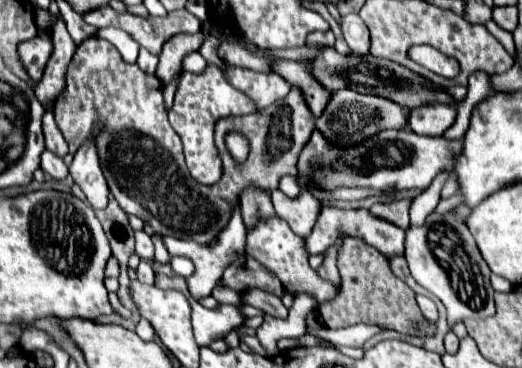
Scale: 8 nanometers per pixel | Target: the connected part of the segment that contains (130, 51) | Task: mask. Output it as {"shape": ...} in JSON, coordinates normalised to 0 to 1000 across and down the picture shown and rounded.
{"shape":[[[218,73],[188,79],[184,98],[220,122],[239,166],[247,166],[247,171],[262,166],[266,122],[236,82]]]}

